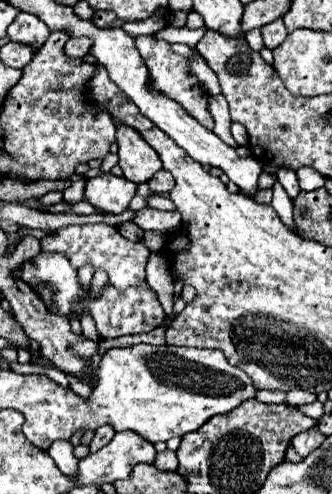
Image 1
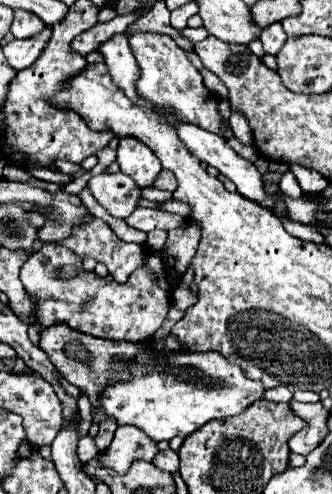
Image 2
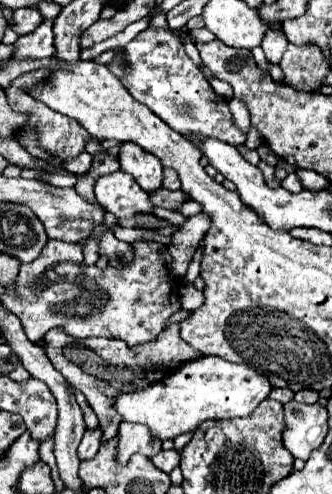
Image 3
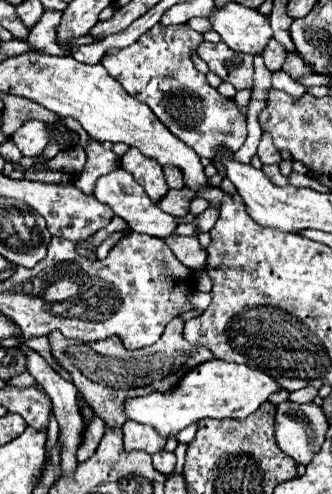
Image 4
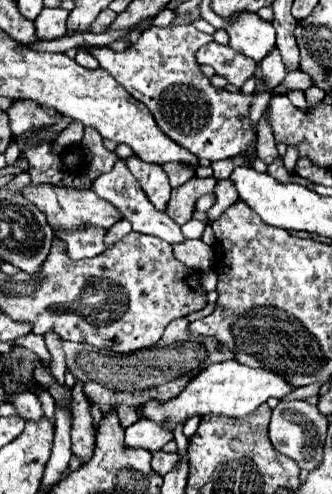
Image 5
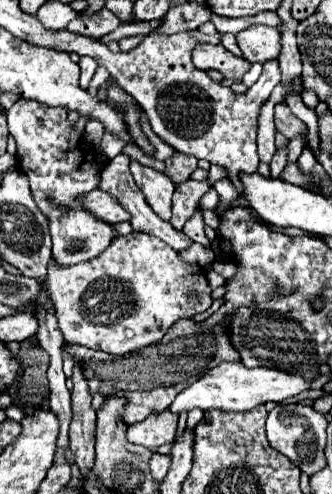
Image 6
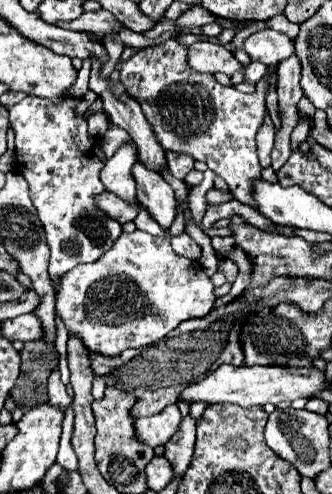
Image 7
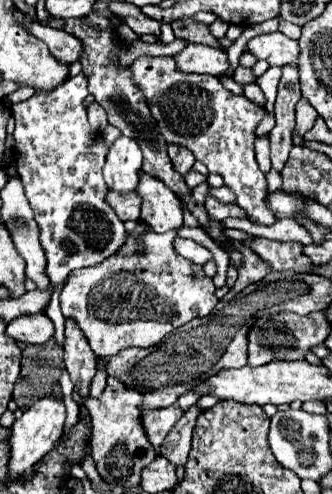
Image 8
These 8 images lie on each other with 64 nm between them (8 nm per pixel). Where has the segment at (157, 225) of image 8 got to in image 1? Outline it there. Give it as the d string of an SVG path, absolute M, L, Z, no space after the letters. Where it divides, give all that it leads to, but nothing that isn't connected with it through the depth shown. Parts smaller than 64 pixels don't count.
M126 124L116 126L116 144L120 156L120 168L124 176L134 182L142 184L148 182L158 170L162 170L162 160L156 156L156 150L140 138L140 132L128 128Z

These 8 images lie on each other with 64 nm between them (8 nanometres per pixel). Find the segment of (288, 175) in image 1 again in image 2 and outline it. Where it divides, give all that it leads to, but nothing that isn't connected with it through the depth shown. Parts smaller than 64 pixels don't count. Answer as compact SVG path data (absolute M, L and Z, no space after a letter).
M290 170L282 175L278 186L279 189L289 197L295 199L300 197L300 186Z

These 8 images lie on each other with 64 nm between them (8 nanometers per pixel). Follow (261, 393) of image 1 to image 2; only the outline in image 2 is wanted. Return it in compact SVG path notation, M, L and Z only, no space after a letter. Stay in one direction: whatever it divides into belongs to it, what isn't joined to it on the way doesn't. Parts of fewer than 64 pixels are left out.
M276 386L264 392L264 400L272 400L272 402L290 402L292 400L292 392L284 386Z

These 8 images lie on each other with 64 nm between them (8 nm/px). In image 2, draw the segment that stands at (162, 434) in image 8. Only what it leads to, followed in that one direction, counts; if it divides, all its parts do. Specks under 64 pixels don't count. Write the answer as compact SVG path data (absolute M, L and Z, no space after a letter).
M122 426L116 430L112 444L104 452L98 452L96 462L100 462L100 466L112 468L118 474L124 474L134 460L150 462L156 452L156 442L150 440L142 430L136 426Z

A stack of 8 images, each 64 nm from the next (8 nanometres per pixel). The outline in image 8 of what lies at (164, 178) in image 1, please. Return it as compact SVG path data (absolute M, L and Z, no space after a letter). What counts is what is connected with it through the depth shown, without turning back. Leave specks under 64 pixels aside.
M168 146L168 156L170 156L172 164L176 166L176 172L182 174L182 176L184 176L184 174L192 168L192 164L194 164L192 152L186 150L186 148L182 148L182 146Z

